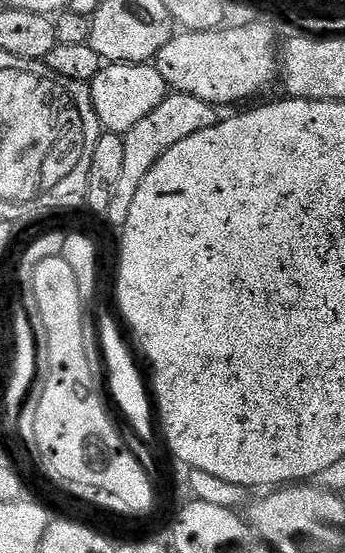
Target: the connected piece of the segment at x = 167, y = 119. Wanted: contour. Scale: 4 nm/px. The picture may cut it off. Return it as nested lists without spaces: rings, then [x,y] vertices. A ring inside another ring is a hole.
[[[181,91],[169,93],[154,109],[154,113],[138,121],[134,129],[130,129],[124,134],[125,158],[122,169],[122,181],[118,181],[118,193],[114,193],[114,201],[110,201],[110,209],[106,216],[116,229],[122,229],[130,217],[130,205],[134,205],[134,193],[138,193],[138,185],[146,181],[146,173],[154,169],[158,157],[166,153],[166,149],[174,149],[178,141],[186,141],[186,137],[194,137],[194,133],[202,133],[202,129],[210,129],[218,121],[217,108],[211,103],[202,101],[202,97],[187,95]]]

